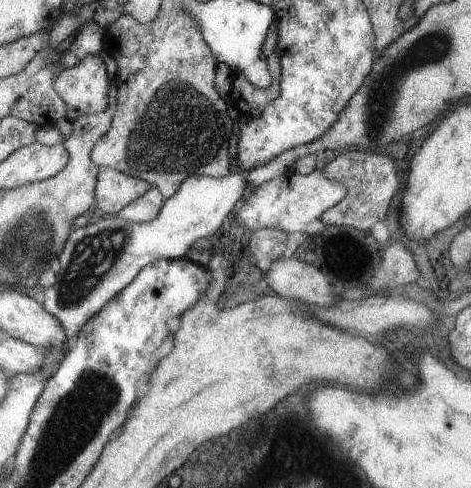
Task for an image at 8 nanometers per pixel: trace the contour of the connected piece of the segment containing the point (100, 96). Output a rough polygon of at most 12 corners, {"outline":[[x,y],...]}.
{"outline":[[102,55],[62,69],[52,87],[70,121],[107,107]]}

